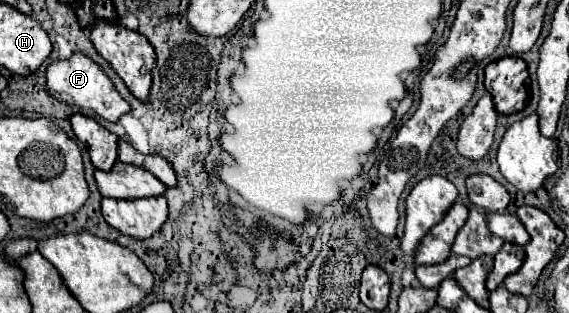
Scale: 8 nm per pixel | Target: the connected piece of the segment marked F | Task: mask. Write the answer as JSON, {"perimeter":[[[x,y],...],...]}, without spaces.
{"perimeter":[[[80,52],[72,54],[68,60],[52,62],[46,70],[46,78],[48,78],[46,90],[48,90],[50,96],[54,96],[56,100],[66,102],[66,104],[70,104],[70,100],[72,100],[72,104],[76,104],[80,108],[88,108],[88,110],[96,112],[100,118],[104,118],[108,122],[118,122],[122,114],[130,112],[128,102],[116,92],[114,84],[100,70],[100,66],[96,62],[92,62],[88,56],[80,54]]]}

